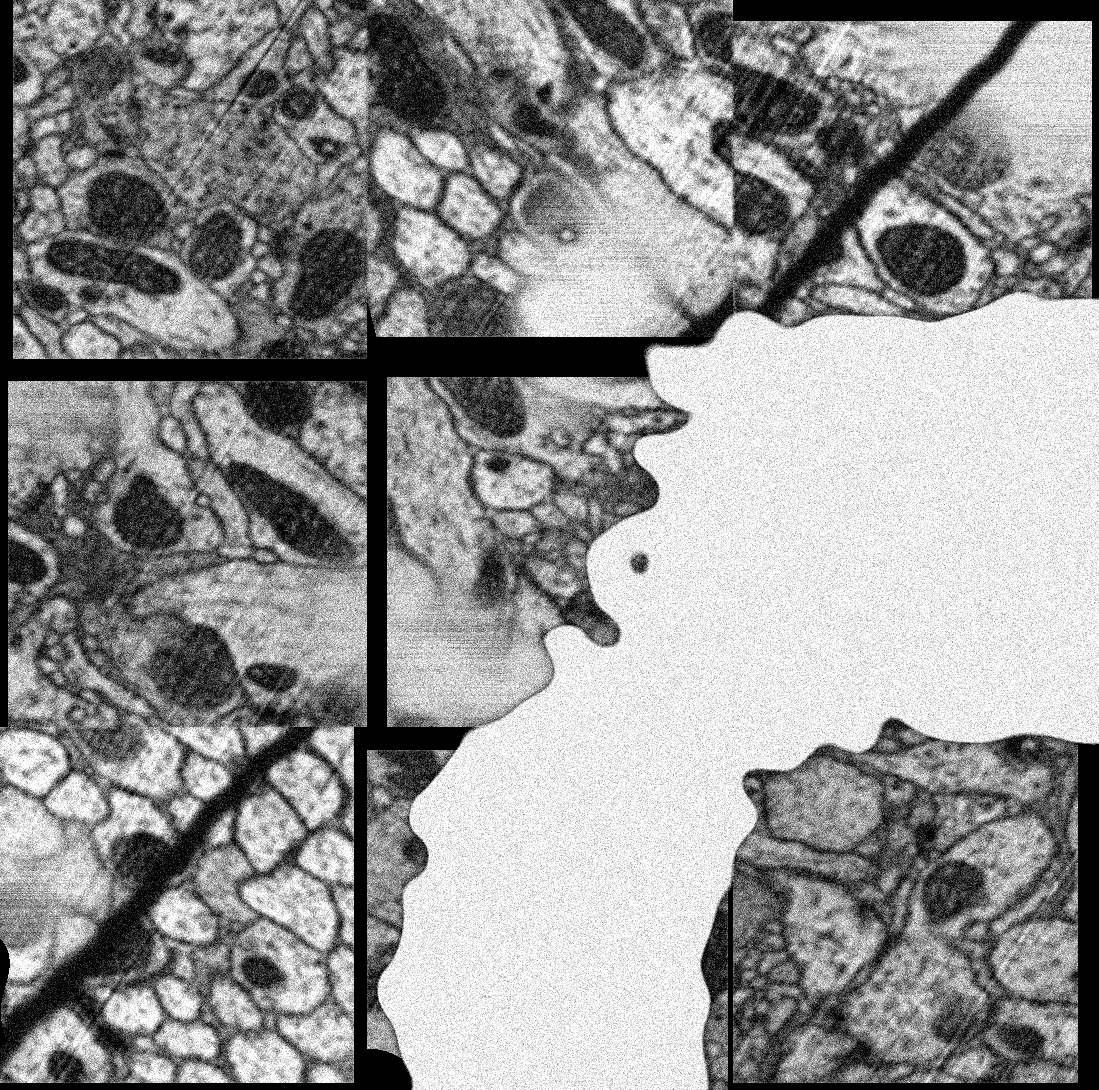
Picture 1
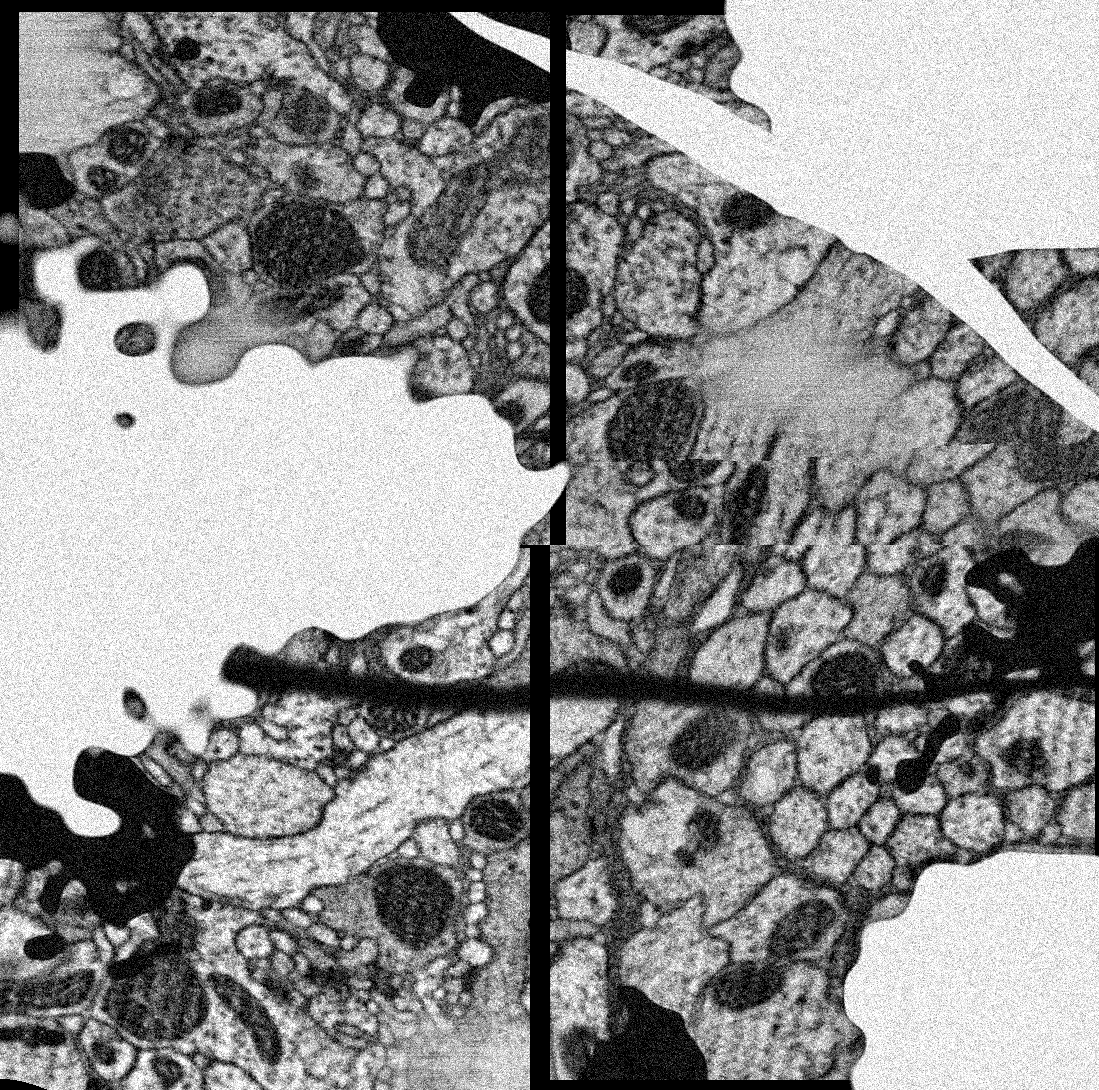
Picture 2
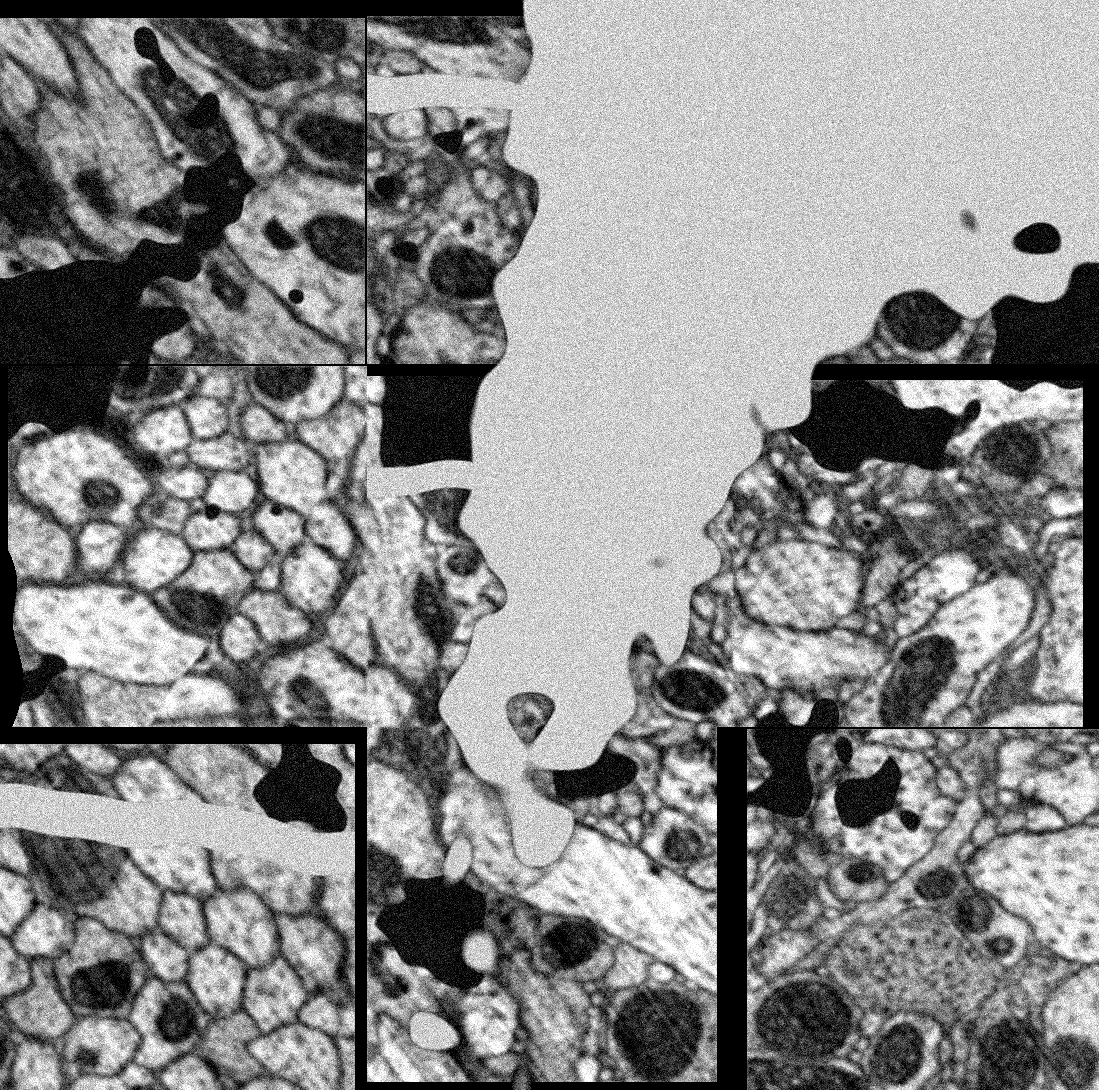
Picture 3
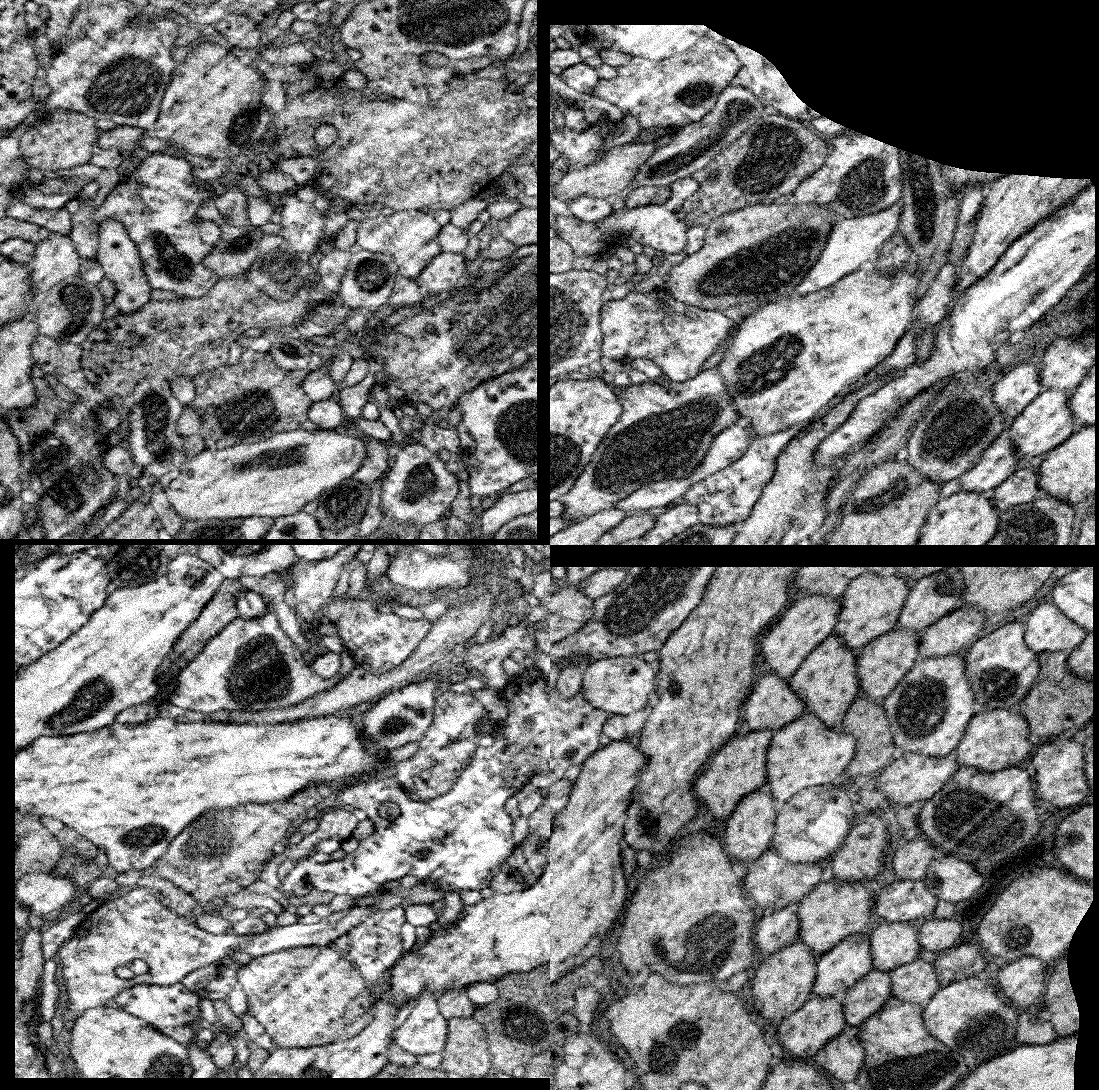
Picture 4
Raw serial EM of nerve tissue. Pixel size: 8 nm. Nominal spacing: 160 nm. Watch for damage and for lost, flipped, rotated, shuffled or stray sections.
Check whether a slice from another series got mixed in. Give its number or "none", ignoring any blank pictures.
none

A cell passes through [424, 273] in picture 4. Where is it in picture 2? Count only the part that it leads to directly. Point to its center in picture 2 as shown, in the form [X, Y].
[447, 134]

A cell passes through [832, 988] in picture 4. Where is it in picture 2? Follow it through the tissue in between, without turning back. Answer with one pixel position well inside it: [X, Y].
[846, 804]

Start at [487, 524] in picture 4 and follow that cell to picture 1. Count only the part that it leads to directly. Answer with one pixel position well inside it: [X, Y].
[871, 305]

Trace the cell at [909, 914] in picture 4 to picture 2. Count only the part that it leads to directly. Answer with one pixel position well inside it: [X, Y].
[898, 716]

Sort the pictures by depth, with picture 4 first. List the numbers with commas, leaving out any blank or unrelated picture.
4, 1, 3, 2

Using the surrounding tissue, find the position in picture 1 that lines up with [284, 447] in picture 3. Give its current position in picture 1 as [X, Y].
[275, 1056]

